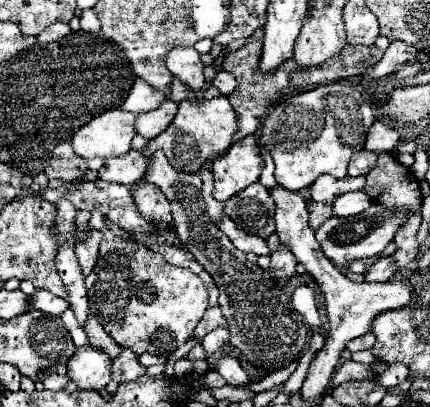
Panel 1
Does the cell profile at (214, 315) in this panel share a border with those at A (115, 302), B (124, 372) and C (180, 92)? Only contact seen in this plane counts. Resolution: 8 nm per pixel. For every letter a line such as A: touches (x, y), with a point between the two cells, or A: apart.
A: touches (206, 307)
B: apart
C: apart

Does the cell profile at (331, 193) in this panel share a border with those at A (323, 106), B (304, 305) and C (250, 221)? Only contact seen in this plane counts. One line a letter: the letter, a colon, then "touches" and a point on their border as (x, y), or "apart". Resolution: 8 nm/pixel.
A: touches (328, 175)
B: apart
C: apart

